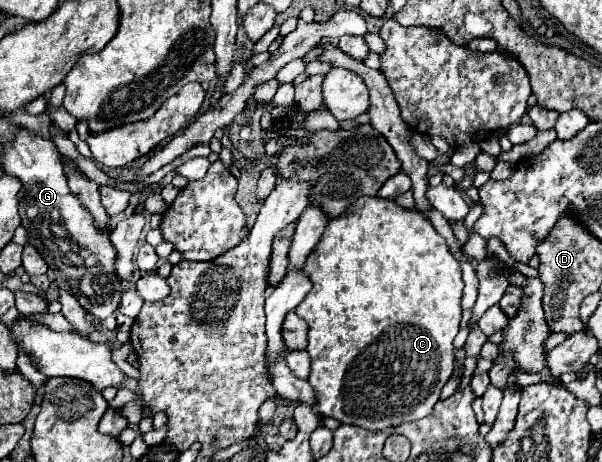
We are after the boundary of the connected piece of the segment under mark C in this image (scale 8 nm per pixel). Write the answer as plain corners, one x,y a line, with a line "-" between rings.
400,171
400,175
394,175
392,179
388,179
388,183
384,183
384,187
378,191
378,197
360,199
360,203
356,203
356,207
352,207
352,211
346,211
344,215
340,215
328,223
320,243
316,245
312,255
306,259
306,267
304,267
312,281
312,289
304,297
304,301
296,307
296,315
308,323
306,351
310,353
310,359
312,359
312,371
310,371
308,383
312,385
312,389
316,393
318,413
322,417
332,417
344,425
356,425
356,427
364,427
368,431
384,431
388,427
398,427
402,423
416,421
416,419
430,415
436,401
440,399
442,387
446,385
446,381
450,379
450,375
454,371
452,341
460,329
460,317
462,317
462,307
460,307
462,289
464,289
462,267
456,261
456,257
450,253
446,239
436,233
436,229
424,219
424,215
420,211
406,211
406,209
398,207
394,201
390,201
390,199
396,199
398,195
406,193
410,187
412,187
412,183
410,183
408,175
404,175
404,171

